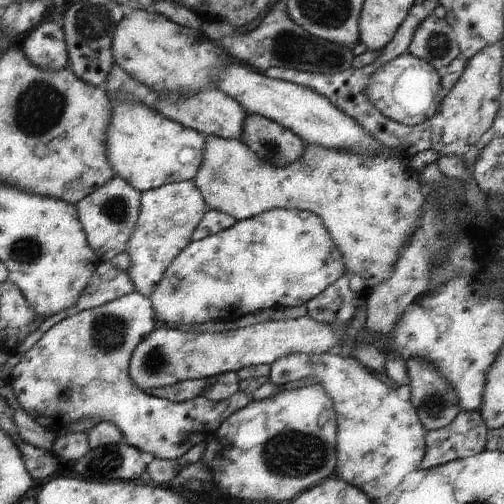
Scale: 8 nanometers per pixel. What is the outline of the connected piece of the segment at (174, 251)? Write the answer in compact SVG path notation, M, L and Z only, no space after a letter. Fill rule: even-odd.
M193 180L170 183L141 192L140 214L136 230L132 232L125 254L130 258L130 268L126 271L136 292L149 297L164 278L164 271L185 246L207 211L207 204ZM180 214L186 214L186 222L176 222Z

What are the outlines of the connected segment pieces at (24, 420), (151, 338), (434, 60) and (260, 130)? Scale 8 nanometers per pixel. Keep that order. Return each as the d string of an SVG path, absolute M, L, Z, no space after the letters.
M21 407L12 411L12 420L14 420L14 426L16 426L18 436L24 442L28 442L28 444L46 452L52 450L51 444L56 440L57 433L36 424Z
M308 315L294 320L266 321L246 328L224 332L186 332L173 327L160 326L148 334L132 352L129 375L142 391L172 386L176 382L208 377L244 367L271 365L278 358L292 353L322 354L335 352L346 335L344 328L334 328L312 320Z
M430 15L425 18L412 37L408 53L432 64L442 72L460 54L456 34L447 20Z
M247 113L239 138L252 152L272 166L288 166L302 154L306 142L291 130L264 116Z

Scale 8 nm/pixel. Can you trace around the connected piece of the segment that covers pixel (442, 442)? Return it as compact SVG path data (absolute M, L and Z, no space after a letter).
M460 411L446 428L426 431L425 454L419 468L442 466L485 450L488 427L479 411Z

